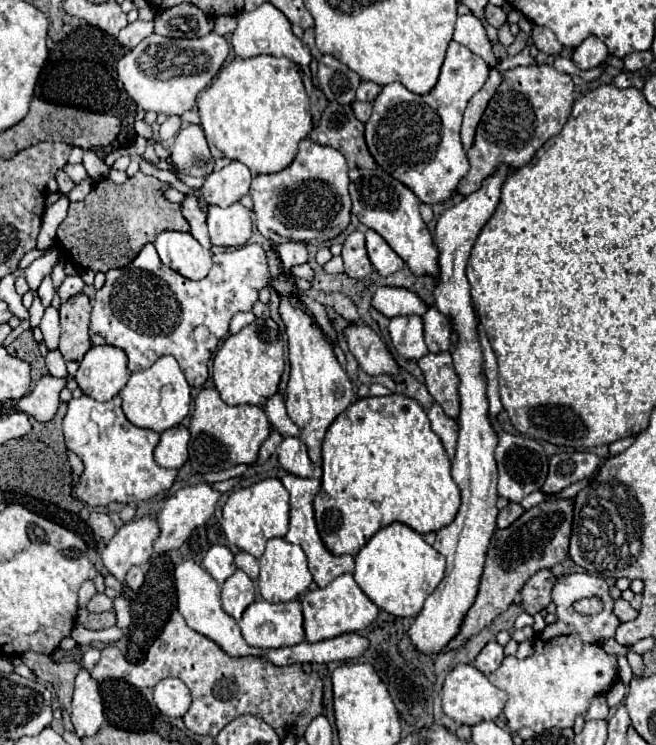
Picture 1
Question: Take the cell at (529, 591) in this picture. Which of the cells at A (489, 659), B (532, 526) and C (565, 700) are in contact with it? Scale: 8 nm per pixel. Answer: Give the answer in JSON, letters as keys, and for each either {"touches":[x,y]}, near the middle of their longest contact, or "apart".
{"A":"apart","B":{"touches":[531,577]},"C":{"touches":[552,589]}}

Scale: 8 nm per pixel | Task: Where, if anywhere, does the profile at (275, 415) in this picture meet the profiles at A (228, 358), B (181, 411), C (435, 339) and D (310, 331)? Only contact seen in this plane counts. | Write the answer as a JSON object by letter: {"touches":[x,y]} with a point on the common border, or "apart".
{"A":{"touches":[270,397]},"B":"apart","C":"apart","D":{"touches":[291,419]}}

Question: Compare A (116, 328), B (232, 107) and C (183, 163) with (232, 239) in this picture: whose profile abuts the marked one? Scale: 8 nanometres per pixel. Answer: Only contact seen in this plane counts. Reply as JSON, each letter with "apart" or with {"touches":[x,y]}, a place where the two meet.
{"A":{"touches":[237,246]},"B":"apart","C":"apart"}

